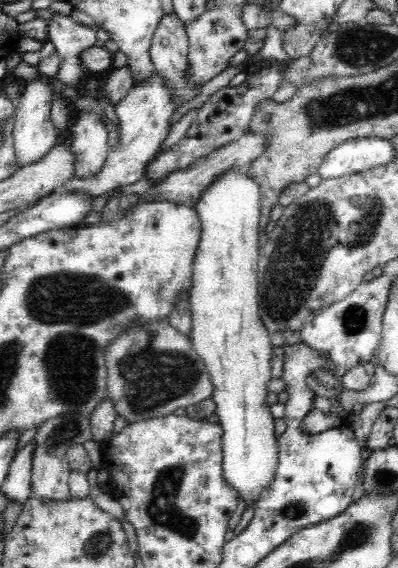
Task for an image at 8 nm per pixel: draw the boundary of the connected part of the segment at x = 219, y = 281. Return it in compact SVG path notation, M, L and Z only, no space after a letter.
M226 171L219 179L216 179L205 191L199 196L200 200L197 200L195 210L198 218L201 222L201 239L197 246L197 251L194 262L192 265L192 286L189 290L189 303L192 317L192 330L191 330L191 343L193 344L193 350L198 354L200 359L204 361L206 365L206 371L208 376L212 380L212 396L210 399L214 401L214 413L218 416L220 429L222 429L222 468L224 483L228 484L228 487L236 491L238 500L241 499L245 503L245 509L249 507L255 508L259 498L267 491L269 484L273 480L275 475L275 468L277 467L277 438L274 433L274 418L270 413L270 405L266 403L266 397L268 396L270 389L270 379L273 378L271 375L271 358L272 358L272 347L271 335L265 326L261 323L259 315L259 280L258 280L258 267L259 267L259 219L260 219L260 189L256 181L252 179L252 176L248 176L246 171Z

